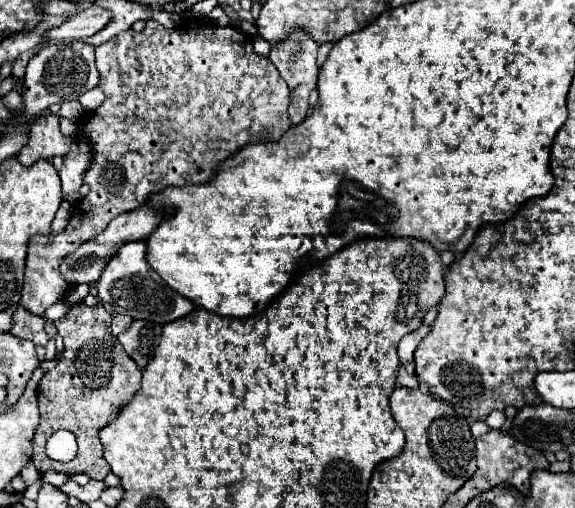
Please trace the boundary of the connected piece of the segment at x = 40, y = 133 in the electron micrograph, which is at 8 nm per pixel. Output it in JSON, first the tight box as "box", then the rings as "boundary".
{"box":[17,114,71,166],"boundary":[[[49,114],[49,116],[37,118],[31,124],[29,142],[17,154],[21,164],[31,166],[33,162],[37,162],[41,158],[51,160],[53,156],[65,156],[67,154],[67,150],[71,148],[71,140],[61,134],[59,122],[61,122],[59,116]]]}

